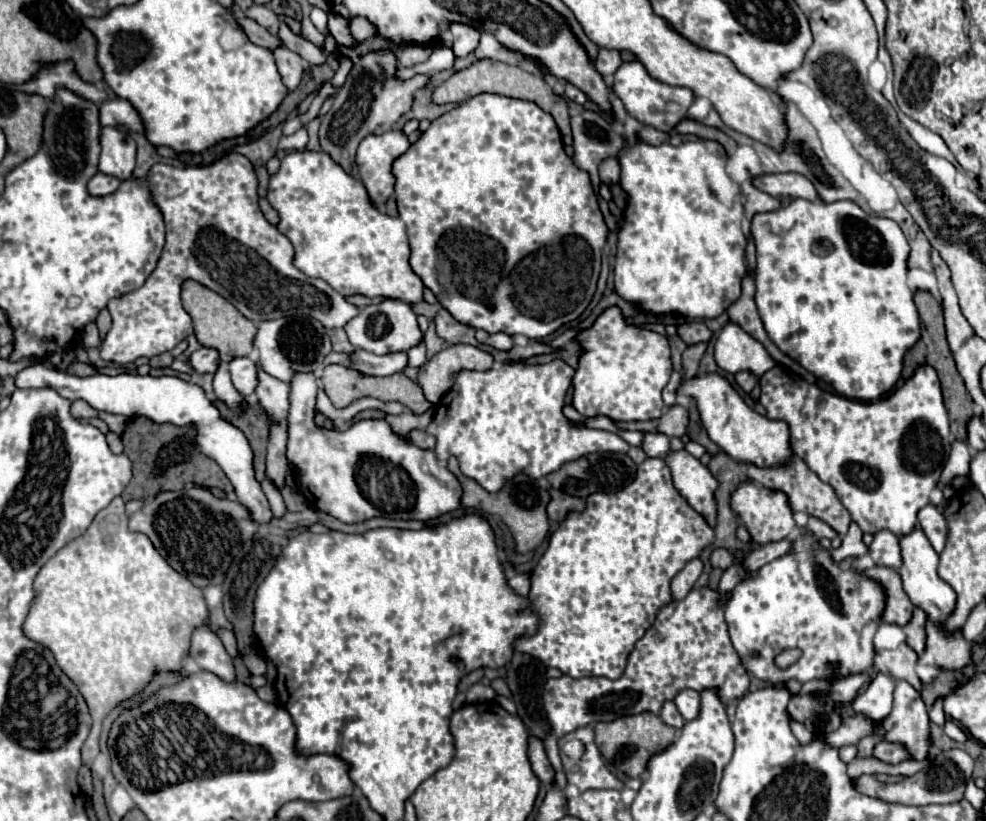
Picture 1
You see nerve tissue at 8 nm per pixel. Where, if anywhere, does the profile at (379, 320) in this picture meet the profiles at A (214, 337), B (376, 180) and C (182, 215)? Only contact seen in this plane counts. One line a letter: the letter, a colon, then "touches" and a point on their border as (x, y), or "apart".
A: apart
B: apart
C: touches (351, 318)

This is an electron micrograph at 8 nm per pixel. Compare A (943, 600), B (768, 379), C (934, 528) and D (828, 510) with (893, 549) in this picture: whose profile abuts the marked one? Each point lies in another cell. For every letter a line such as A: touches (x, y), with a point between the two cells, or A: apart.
A: touches (901, 554)
B: touches (889, 531)
C: apart
D: apart

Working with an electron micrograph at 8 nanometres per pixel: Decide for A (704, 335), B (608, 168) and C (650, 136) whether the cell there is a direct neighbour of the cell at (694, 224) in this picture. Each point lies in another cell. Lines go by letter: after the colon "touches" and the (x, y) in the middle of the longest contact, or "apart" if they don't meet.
A: touches (695, 320)
B: touches (620, 168)
C: touches (652, 143)

